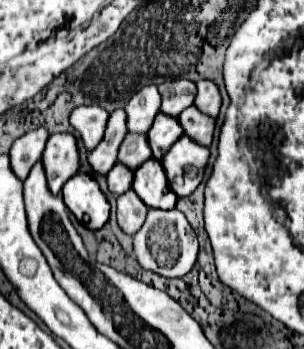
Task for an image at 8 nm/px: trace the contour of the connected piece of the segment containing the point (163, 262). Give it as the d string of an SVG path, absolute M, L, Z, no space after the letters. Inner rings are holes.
M152 208L148 212L144 226L134 234L134 250L136 250L136 258L142 268L152 270L166 278L180 278L180 276L188 274L196 262L198 240L196 240L196 234L192 230L190 222L186 220L186 216L180 210Z

